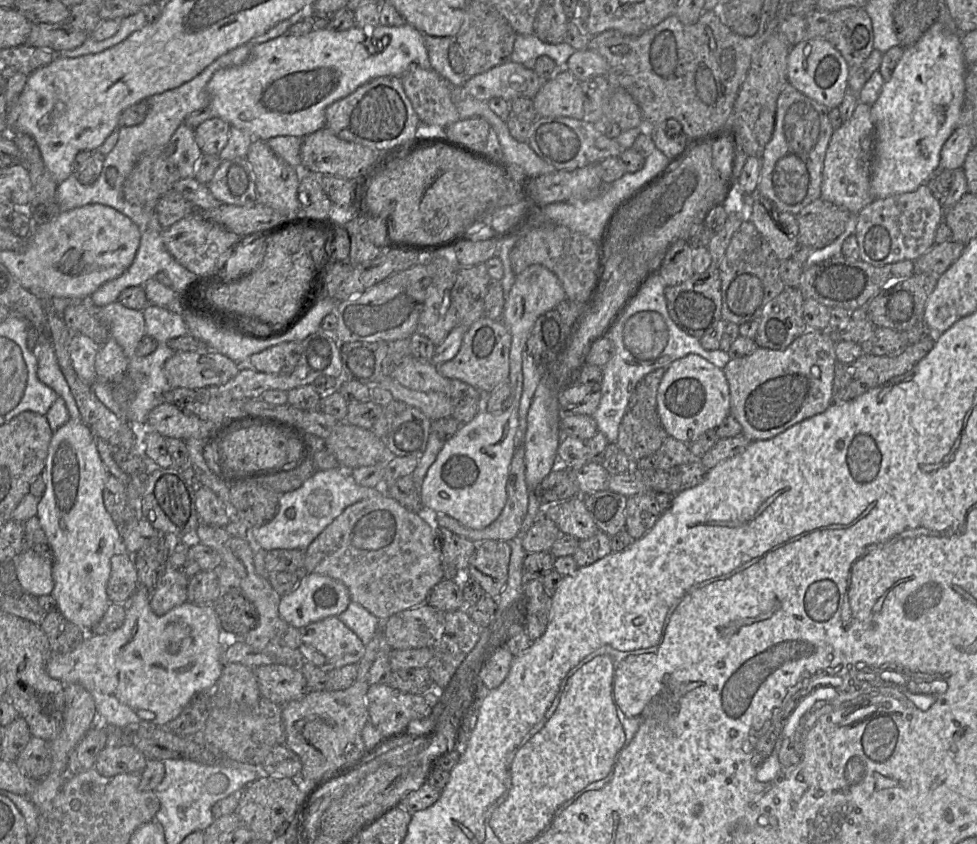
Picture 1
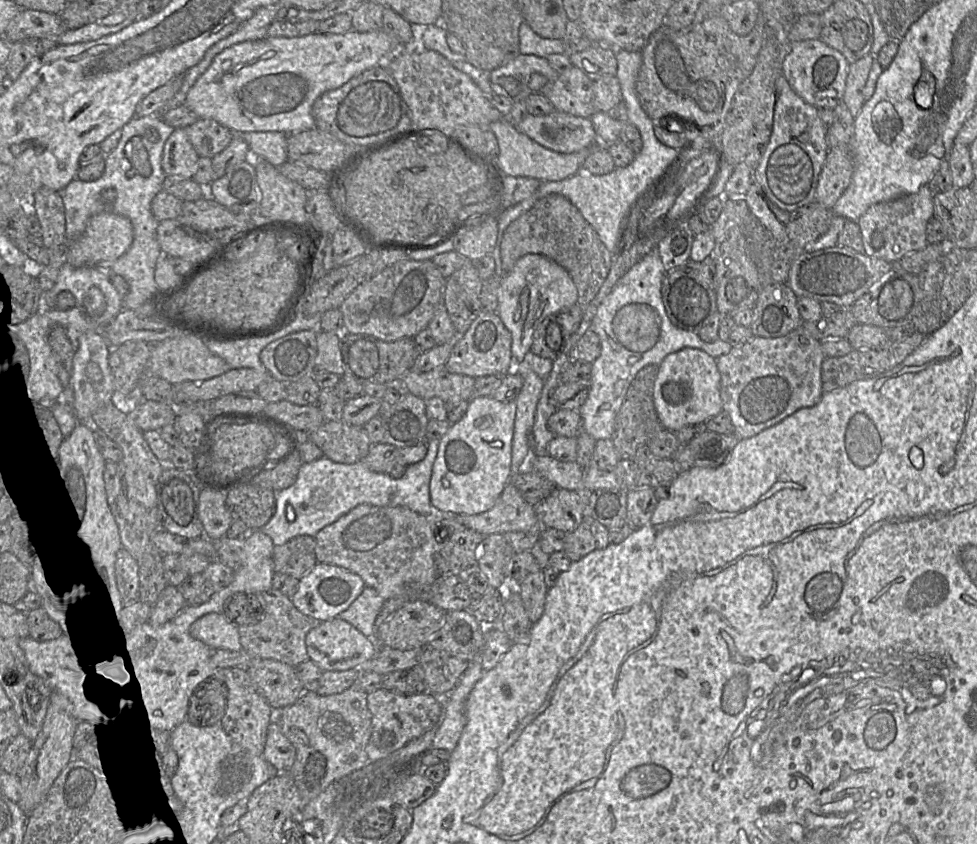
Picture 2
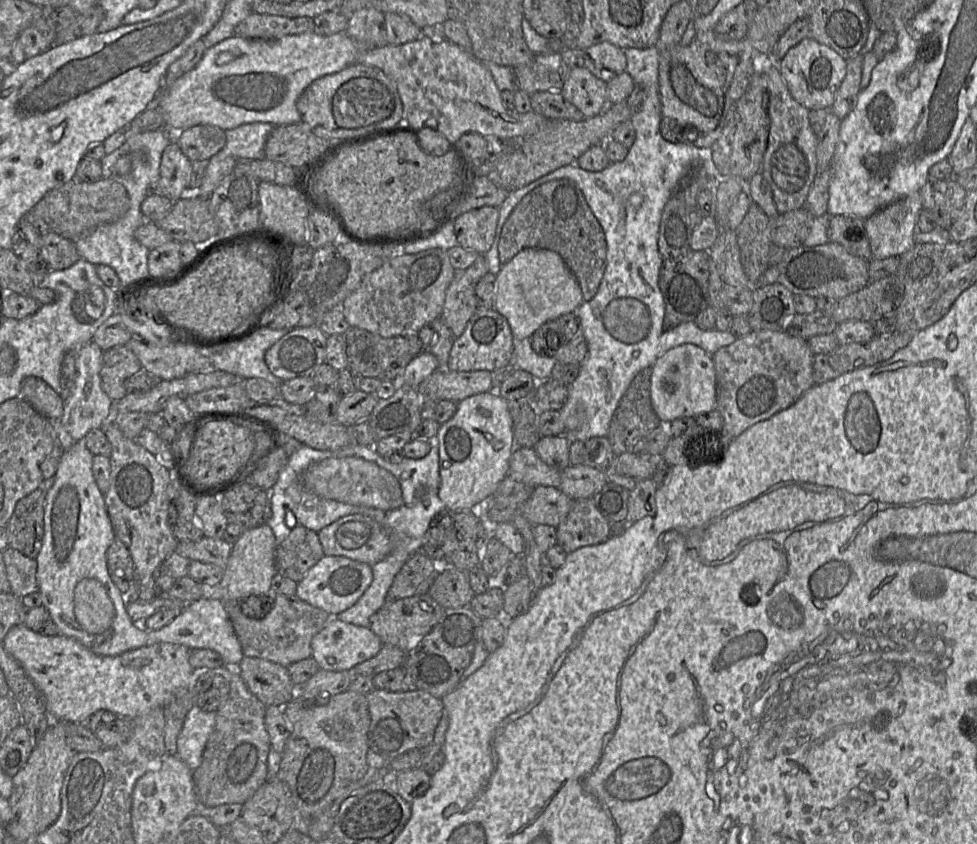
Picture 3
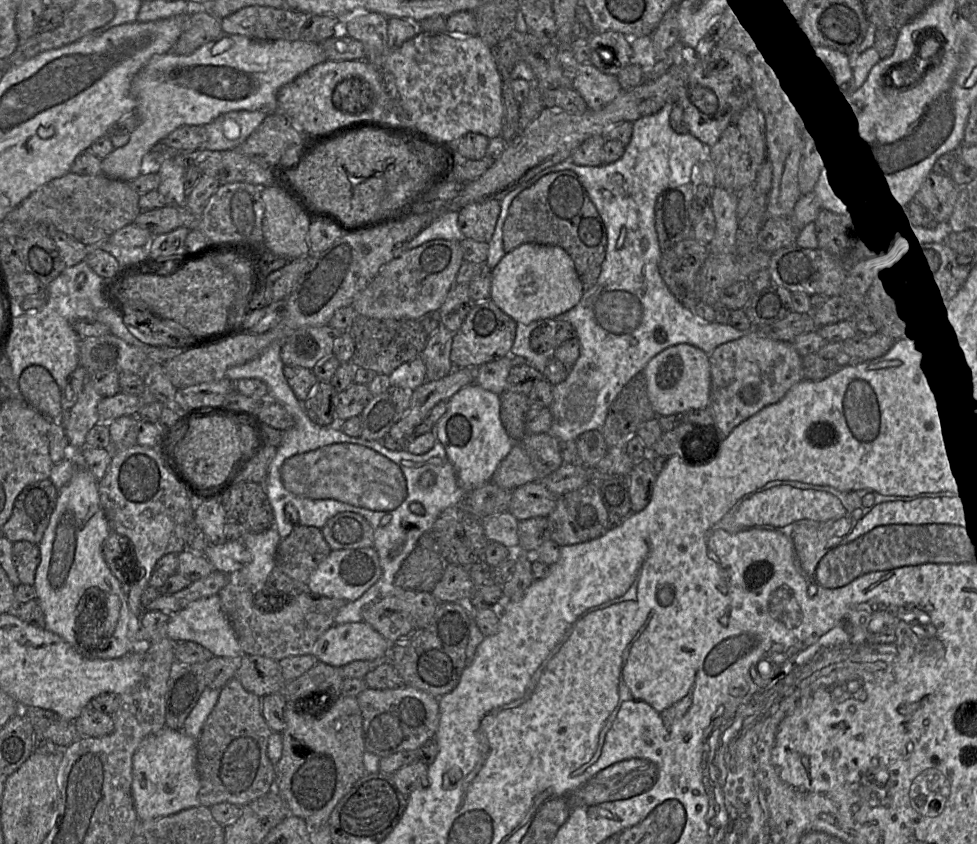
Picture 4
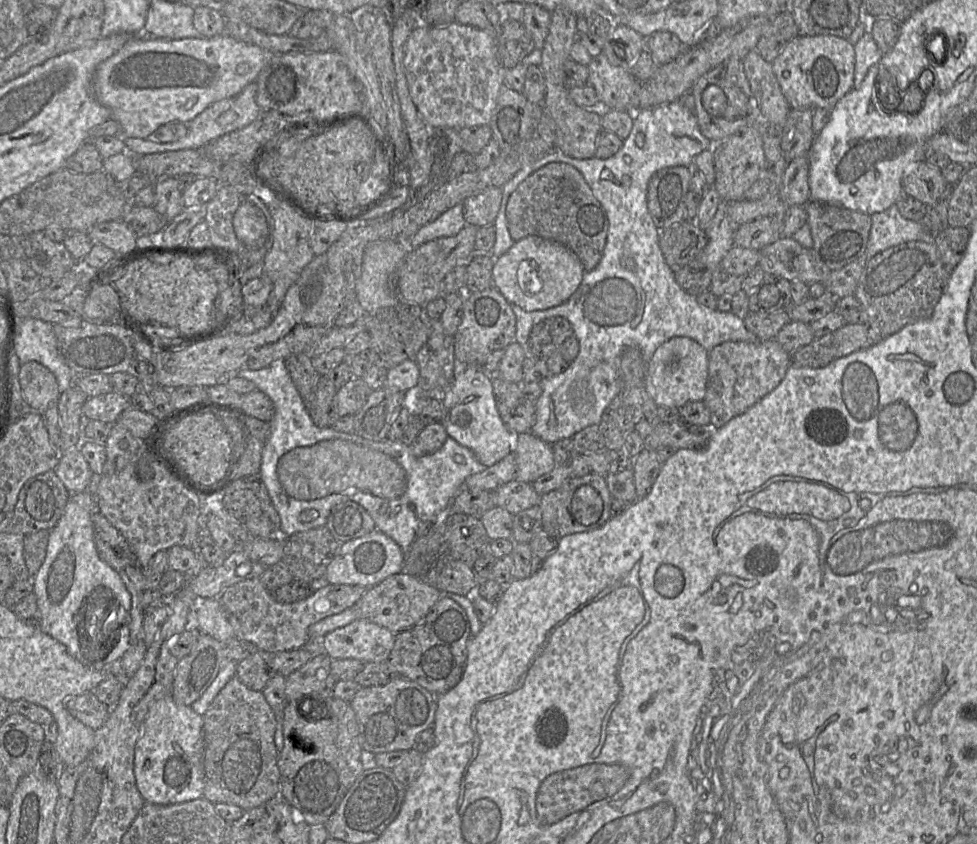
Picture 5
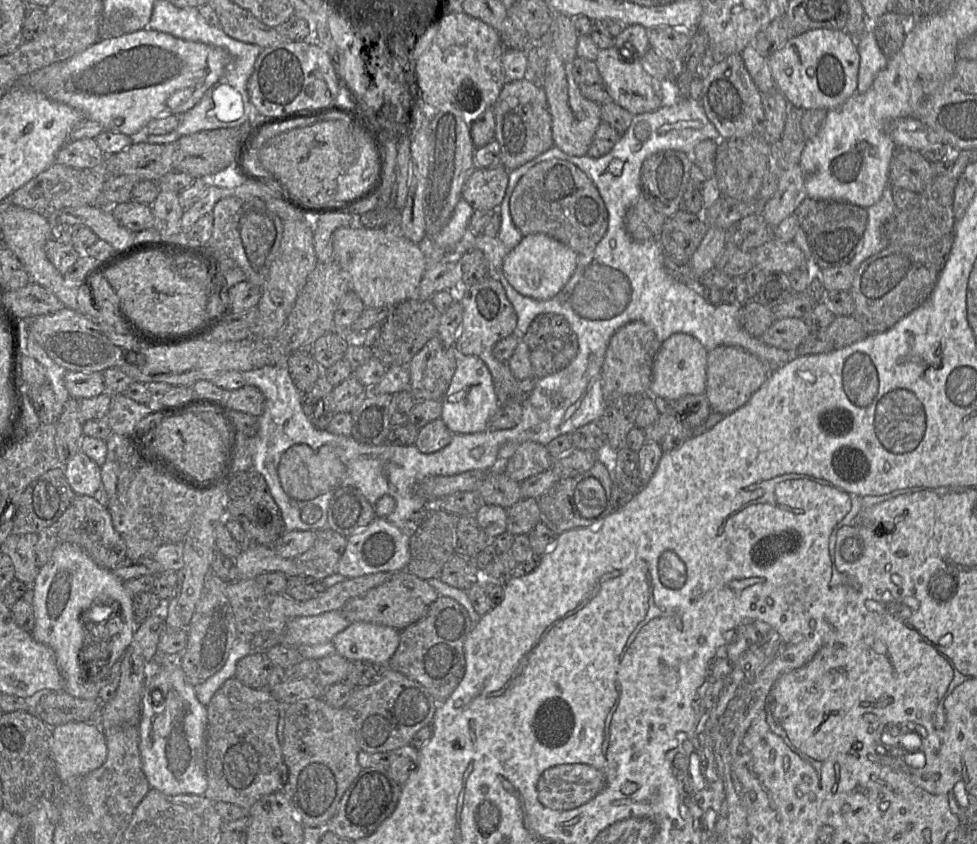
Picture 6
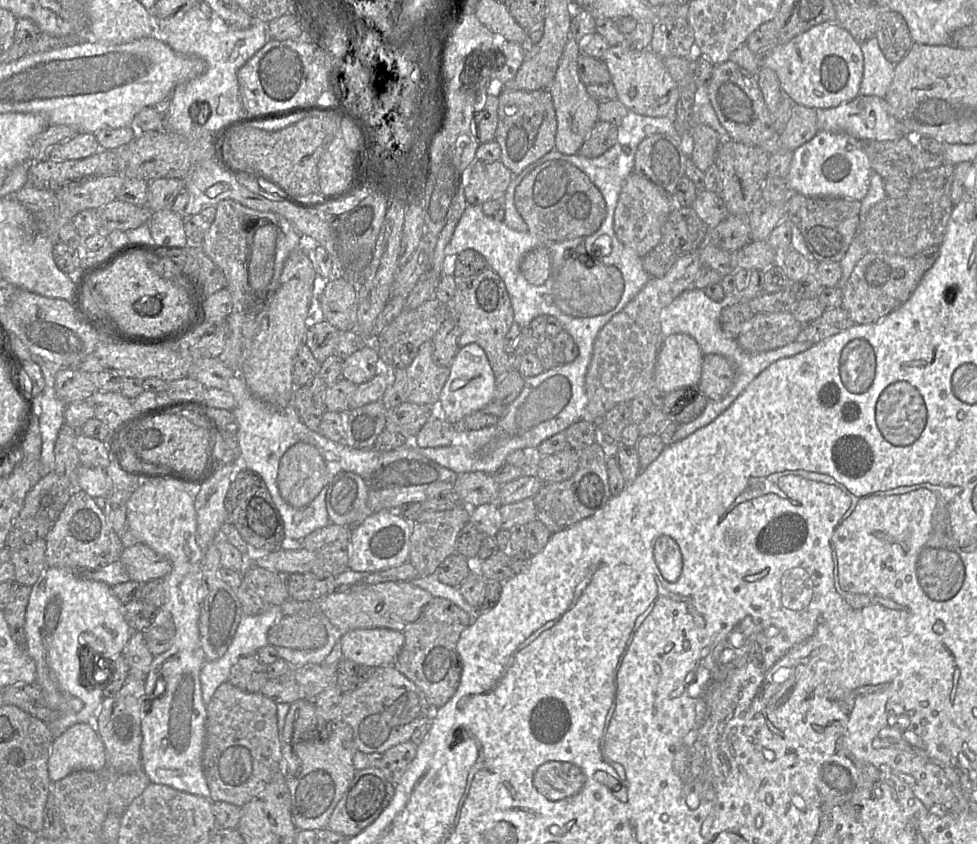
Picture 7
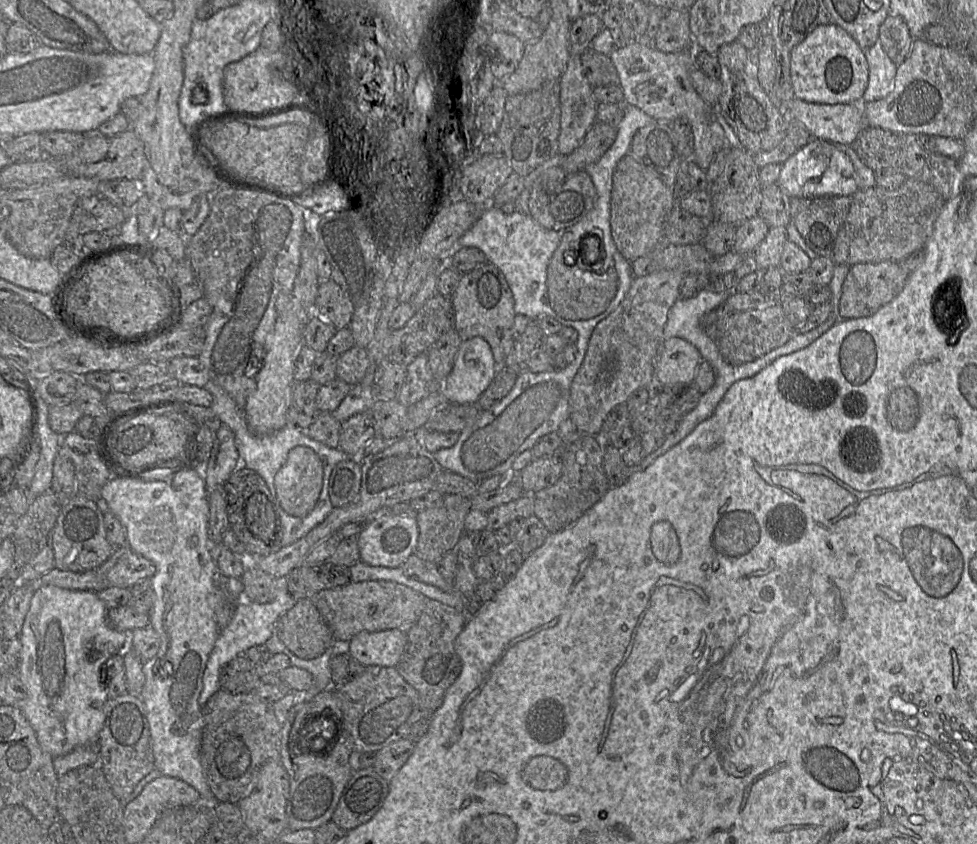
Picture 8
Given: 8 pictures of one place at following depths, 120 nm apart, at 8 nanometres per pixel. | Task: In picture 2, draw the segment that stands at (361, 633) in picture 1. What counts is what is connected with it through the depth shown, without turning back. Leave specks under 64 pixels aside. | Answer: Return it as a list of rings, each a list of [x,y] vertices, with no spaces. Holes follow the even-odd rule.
[[[364,586],[356,599],[336,617],[352,625],[364,636],[374,638],[374,622],[384,599],[373,589]]]

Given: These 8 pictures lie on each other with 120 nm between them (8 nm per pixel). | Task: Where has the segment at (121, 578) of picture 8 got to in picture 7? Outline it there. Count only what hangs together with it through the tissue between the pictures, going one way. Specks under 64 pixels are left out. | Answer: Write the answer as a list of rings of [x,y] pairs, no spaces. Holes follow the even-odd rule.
[[[143,543],[125,547],[119,561],[126,568],[130,580],[141,584],[154,579],[164,579],[172,570],[169,559]]]

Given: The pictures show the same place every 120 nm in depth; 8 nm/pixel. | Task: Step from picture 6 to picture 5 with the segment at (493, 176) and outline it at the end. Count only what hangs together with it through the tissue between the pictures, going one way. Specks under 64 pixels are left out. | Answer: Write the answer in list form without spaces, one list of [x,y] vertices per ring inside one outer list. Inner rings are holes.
[[[489,187],[463,201],[463,215],[467,224],[478,228],[494,225],[502,201],[502,187]]]

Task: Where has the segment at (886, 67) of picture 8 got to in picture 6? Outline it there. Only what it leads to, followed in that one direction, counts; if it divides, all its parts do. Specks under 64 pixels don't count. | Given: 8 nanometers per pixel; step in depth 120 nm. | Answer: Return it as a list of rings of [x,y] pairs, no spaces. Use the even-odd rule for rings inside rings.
[[[871,24],[869,29],[856,39],[856,47],[860,56],[857,93],[864,93],[871,87],[876,75],[886,67],[888,58],[878,46]]]

